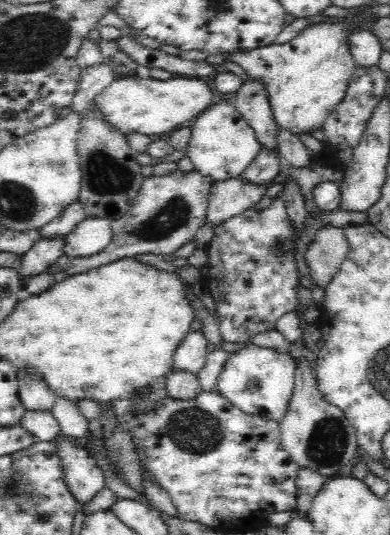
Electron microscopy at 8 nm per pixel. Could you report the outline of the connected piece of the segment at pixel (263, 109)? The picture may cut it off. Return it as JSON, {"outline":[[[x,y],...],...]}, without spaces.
{"outline":[[[250,79],[244,82],[240,90],[235,92],[235,96],[234,107],[247,120],[248,126],[254,131],[260,146],[268,149],[268,151],[276,151],[279,158],[277,150],[278,139],[276,138],[279,130],[274,122],[274,117],[272,117],[272,109],[270,109],[270,103],[266,99],[266,89],[264,89],[262,81],[260,79]]]}

